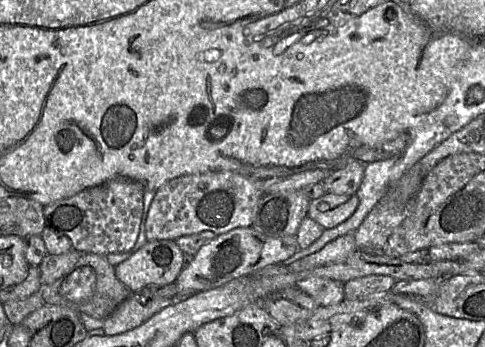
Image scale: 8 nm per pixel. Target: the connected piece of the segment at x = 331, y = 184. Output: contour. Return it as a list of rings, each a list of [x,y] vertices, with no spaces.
[[[349,159],[323,180],[327,193],[352,195],[357,192],[364,177],[365,164]]]

